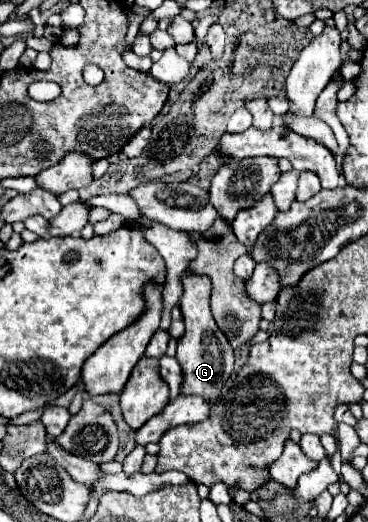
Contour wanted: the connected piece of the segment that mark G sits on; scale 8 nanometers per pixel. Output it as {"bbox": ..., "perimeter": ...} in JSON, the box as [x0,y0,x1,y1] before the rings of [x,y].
{"bbox":[176,274,234,402],"perimeter":[[[186,274],[182,278],[184,294],[180,298],[180,310],[184,316],[186,332],[178,340],[176,360],[182,366],[182,384],[180,392],[186,396],[202,396],[208,402],[214,402],[222,396],[226,382],[232,376],[234,368],[234,348],[230,346],[228,338],[216,326],[210,314],[210,278],[208,276],[194,276]]]}

